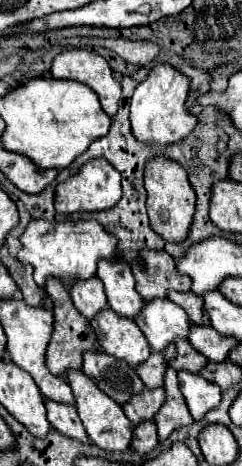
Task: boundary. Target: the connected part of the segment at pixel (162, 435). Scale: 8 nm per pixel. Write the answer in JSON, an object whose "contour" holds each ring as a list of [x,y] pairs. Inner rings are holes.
{"contour":[[[168,367],[164,373],[164,391],[166,391],[166,401],[160,407],[160,413],[154,417],[160,441],[164,441],[174,429],[180,429],[180,427],[194,423],[194,419],[186,407],[184,395],[178,389],[176,369],[172,369],[172,367]]]}

